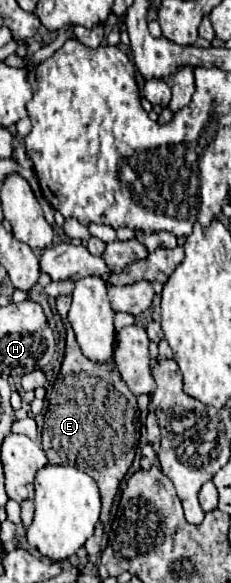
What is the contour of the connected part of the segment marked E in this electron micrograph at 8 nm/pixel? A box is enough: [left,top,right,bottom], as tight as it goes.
[42,323,140,523]

